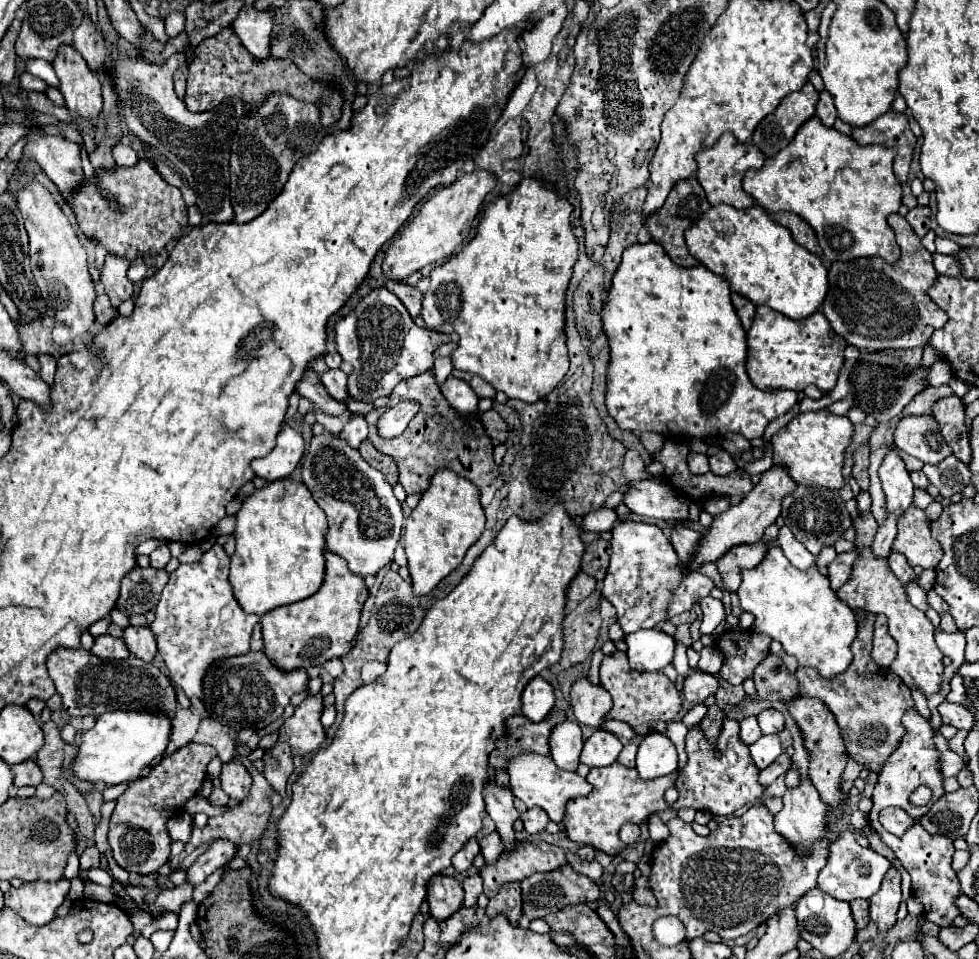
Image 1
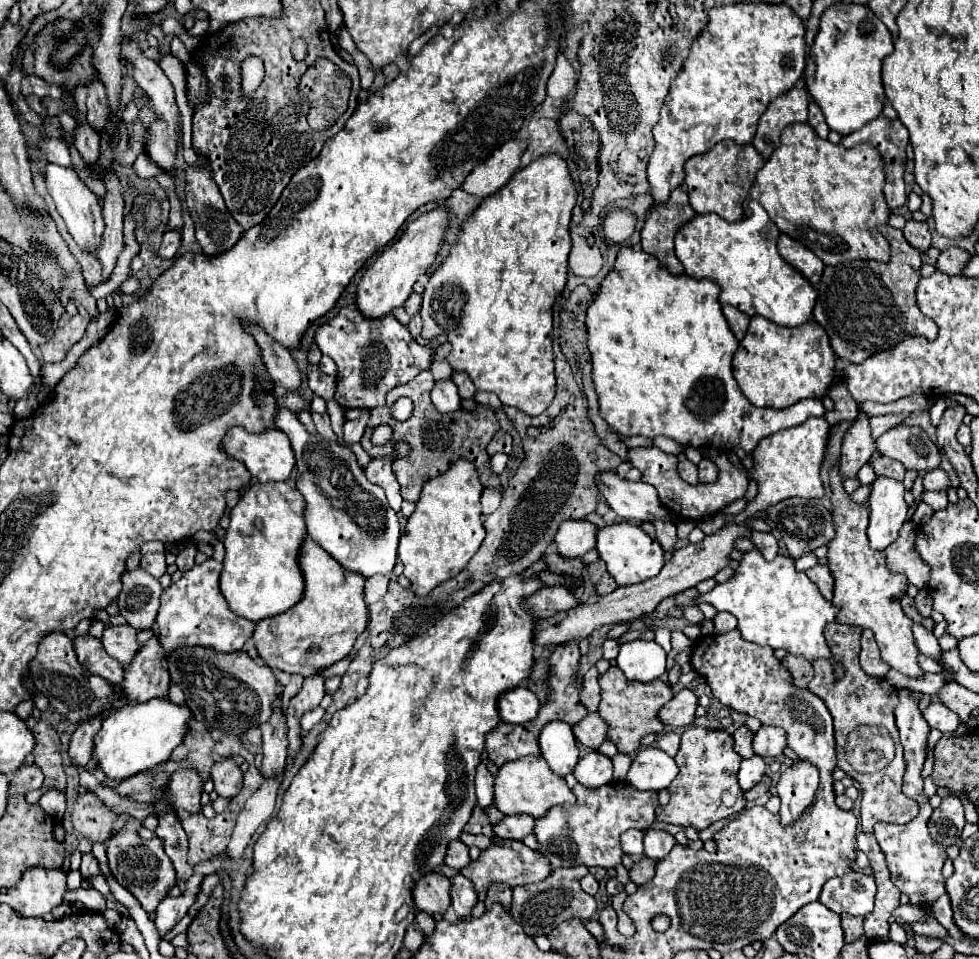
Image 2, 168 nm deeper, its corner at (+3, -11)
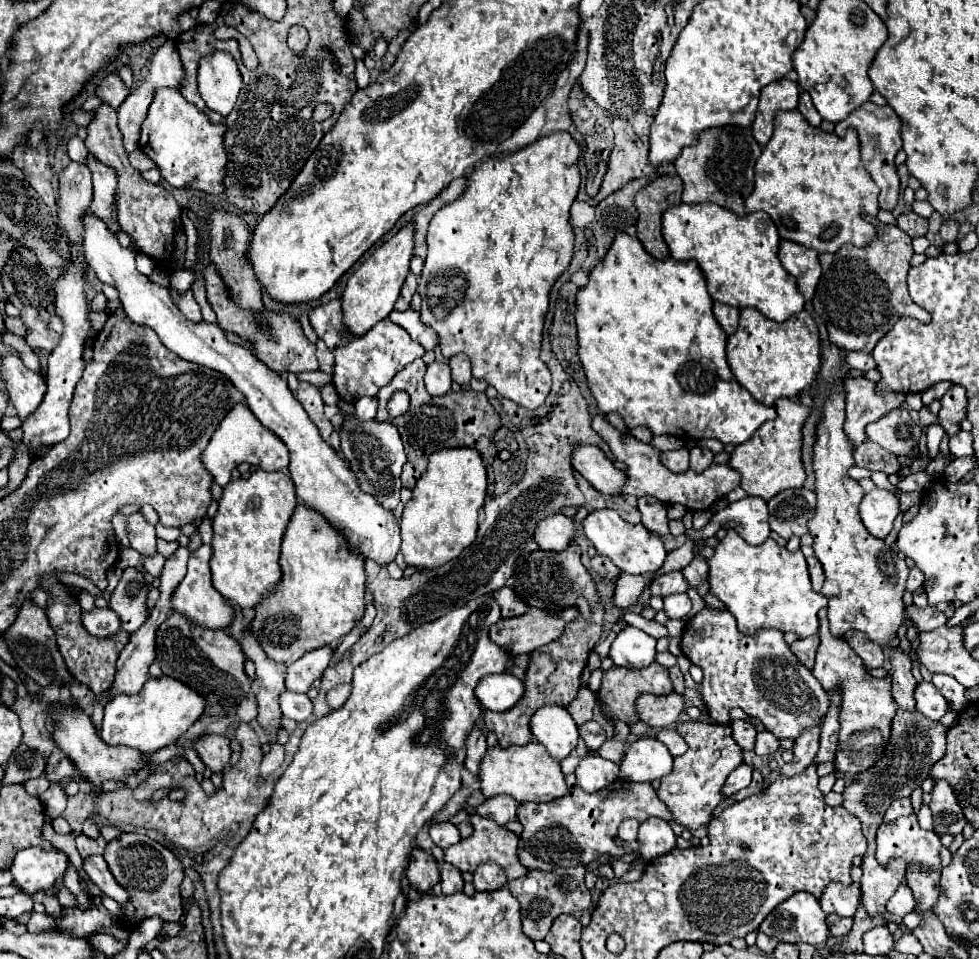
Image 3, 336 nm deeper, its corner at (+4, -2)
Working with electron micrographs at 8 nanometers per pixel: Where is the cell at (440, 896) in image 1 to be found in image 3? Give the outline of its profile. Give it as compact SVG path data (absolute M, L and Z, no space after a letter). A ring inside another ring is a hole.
M414 849L406 865L406 877L412 885L416 885L418 891L428 893L432 885L440 881L440 869L438 869L436 859L424 849Z

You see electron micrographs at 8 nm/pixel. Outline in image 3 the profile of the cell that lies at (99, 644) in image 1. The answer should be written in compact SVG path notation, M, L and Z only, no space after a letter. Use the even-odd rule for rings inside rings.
M80 625L80 631L70 631L66 629L62 633L62 627L60 631L56 629L56 645L64 657L64 663L68 667L68 671L72 673L72 677L84 685L88 685L96 695L108 691L114 683L114 673L116 673L116 659L120 655L120 651L124 649L124 645L128 643L128 633L124 631L118 631L116 635L110 635L110 637L92 637L82 625Z

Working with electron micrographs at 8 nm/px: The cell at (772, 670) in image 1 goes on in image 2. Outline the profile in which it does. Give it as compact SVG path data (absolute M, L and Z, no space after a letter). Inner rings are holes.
M787 654L783 660L781 660L781 666L785 670L789 670L791 674L791 684L805 690L807 684L811 682L813 678L813 666L809 662L805 662L805 658L797 658L797 656L791 656Z

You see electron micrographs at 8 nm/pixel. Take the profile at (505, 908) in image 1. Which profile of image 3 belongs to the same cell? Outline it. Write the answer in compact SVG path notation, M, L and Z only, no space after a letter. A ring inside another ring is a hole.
M488 861L482 863L476 871L474 871L474 889L476 891L496 891L506 883L506 873L500 869L498 863Z

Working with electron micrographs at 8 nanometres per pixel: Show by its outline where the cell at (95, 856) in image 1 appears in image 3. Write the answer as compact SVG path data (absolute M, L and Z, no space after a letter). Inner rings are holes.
M78 835L76 843L78 843L78 851L80 851L82 857L88 857L88 853L102 853L100 843L96 839L86 837L86 835Z

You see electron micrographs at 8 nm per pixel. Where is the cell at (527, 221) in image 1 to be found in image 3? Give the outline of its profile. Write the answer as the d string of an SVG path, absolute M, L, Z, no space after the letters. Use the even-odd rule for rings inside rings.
M556 131L550 133L546 137L536 139L532 145L526 145L518 151L506 153L506 155L494 155L490 159L484 159L480 165L474 167L474 171L470 173L470 177L466 179L466 189L464 193L444 205L430 221L428 227L428 257L420 275L420 283L418 283L418 293L422 297L422 321L426 325L430 325L436 333L438 333L438 345L440 351L446 359L450 359L456 353L466 353L472 361L472 375L476 379L484 379L488 385L496 387L496 391L514 401L516 405L522 405L526 409L538 409L550 389L550 371L548 367L540 361L540 341L542 341L542 327L544 327L544 317L548 311L548 293L552 289L552 285L556 283L556 279L568 269L570 259L572 259L572 249L574 249L574 231L570 227L570 205L574 203L576 195L578 195L578 187L580 187L580 171L578 171L578 157L580 157L580 145L572 139L570 133L564 131Z

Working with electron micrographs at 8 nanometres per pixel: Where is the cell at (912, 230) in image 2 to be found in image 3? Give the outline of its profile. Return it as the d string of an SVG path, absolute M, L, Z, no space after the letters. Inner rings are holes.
M910 211L910 213L902 213L902 215L898 217L896 225L898 225L904 233L908 233L912 239L914 239L914 237L922 237L922 235L926 235L926 231L928 231L928 219L916 215L914 211Z

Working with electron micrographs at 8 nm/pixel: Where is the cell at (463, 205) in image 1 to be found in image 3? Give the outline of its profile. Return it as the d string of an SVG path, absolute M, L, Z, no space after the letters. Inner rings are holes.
M412 225L400 229L392 239L382 243L370 259L366 259L348 279L342 293L342 325L344 331L352 337L366 335L378 321L386 319L394 309L394 303L400 295L404 279L410 271L410 259L414 251L414 229Z

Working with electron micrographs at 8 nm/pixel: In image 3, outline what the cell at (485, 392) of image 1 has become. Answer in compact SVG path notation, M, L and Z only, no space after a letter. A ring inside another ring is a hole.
M454 355L450 361L450 369L452 369L452 379L460 385L466 385L472 379L470 373L470 361L466 355Z

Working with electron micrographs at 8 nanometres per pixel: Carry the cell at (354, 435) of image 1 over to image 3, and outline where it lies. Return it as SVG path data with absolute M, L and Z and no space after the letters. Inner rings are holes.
M362 397L354 403L356 407L356 417L360 421L368 421L368 419L374 419L376 417L376 411L378 411L378 399L376 397Z

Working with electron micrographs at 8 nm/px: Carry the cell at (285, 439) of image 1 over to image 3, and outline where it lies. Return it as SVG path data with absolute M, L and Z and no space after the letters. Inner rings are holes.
M236 403L232 411L220 421L218 429L214 431L208 447L204 449L200 461L204 463L206 471L212 475L212 479L220 487L226 487L231 480L232 469L244 461L264 469L264 471L280 471L288 465L288 449L280 439L266 427L260 425L260 421L254 417L254 413L248 409L246 403Z

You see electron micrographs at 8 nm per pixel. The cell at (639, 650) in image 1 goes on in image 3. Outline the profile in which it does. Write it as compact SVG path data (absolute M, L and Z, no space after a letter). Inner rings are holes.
M628 625L622 629L610 645L612 663L616 667L640 669L654 663L656 657L656 639L646 635L642 629Z

